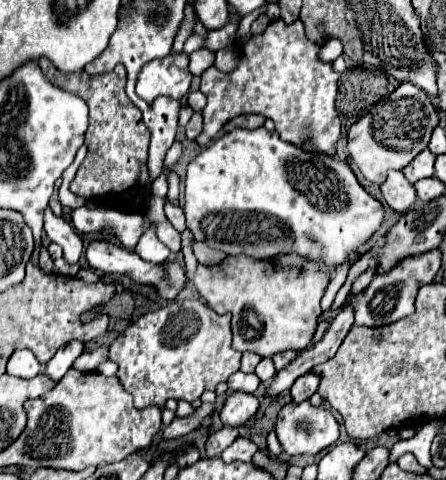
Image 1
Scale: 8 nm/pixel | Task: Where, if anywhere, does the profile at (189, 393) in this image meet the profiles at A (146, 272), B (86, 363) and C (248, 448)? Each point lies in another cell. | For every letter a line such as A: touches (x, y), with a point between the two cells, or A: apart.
A: touches (173, 300)
B: touches (107, 350)
C: apart

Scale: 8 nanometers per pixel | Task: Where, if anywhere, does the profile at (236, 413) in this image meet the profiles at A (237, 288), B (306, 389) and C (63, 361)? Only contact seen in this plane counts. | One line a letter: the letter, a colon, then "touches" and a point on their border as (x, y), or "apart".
A: apart
B: apart
C: apart

